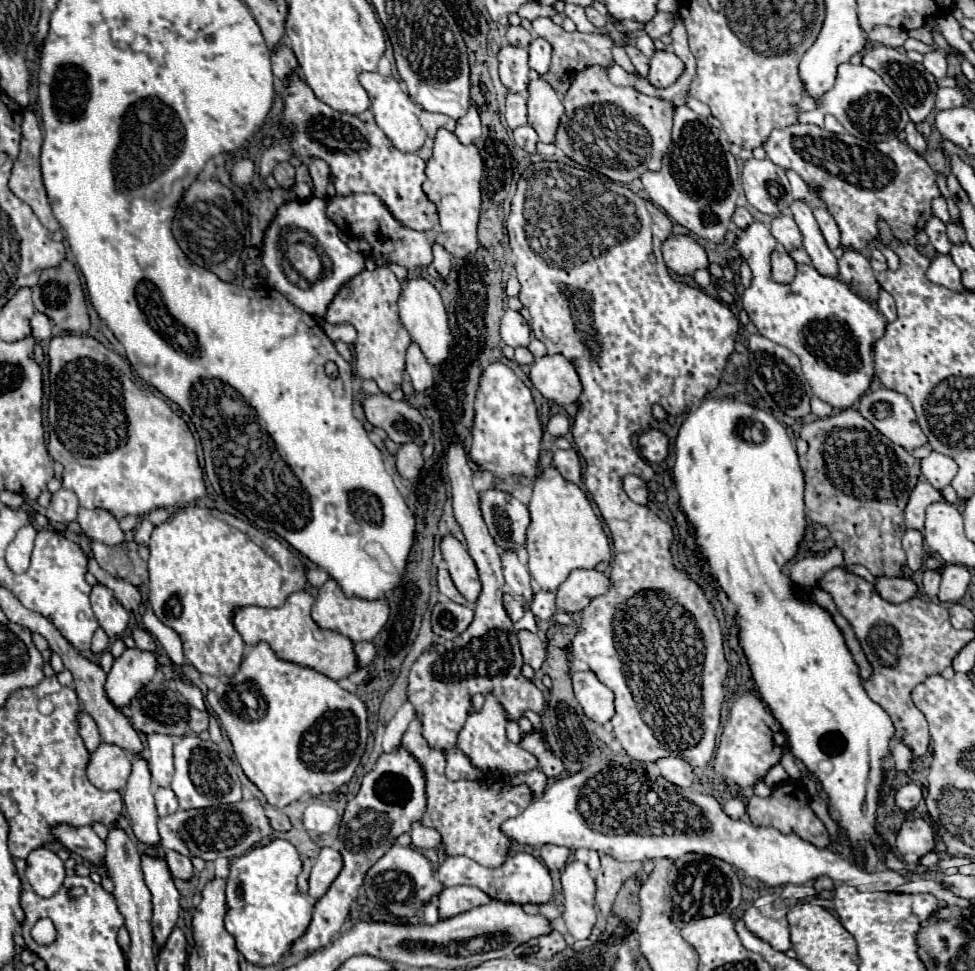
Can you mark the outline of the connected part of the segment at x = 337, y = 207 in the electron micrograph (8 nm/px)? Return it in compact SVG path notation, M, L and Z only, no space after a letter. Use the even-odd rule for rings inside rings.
M362 194L362 196L334 196L328 200L328 216L342 228L346 234L362 236L372 244L372 256L378 260L378 266L388 264L400 264L406 268L418 268L428 266L432 262L432 244L436 242L436 232L414 232L410 228L402 228L390 212L386 212L386 206L378 200L374 194Z

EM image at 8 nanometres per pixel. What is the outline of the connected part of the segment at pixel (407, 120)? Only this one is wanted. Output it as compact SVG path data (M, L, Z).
M364 72L360 76L360 84L364 86L364 90L372 100L372 112L374 112L376 124L386 132L390 142L402 152L416 152L418 148L422 148L426 140L426 132L420 126L420 120L416 116L414 100L406 92L402 92L398 80L394 80L392 76L382 76L378 72Z

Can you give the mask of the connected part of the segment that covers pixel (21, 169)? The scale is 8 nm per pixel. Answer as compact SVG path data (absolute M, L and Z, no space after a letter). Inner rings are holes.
M26 110L24 112L24 120L22 120L22 144L20 144L20 156L16 158L14 162L14 168L12 168L12 176L10 176L10 190L26 204L30 204L30 208L34 210L34 214L40 218L40 222L56 232L60 230L60 222L54 218L52 214L52 208L50 208L50 202L46 198L46 190L44 190L44 184L42 184L42 172L40 172L40 148L42 148L42 132L40 132L40 126L38 126L38 120L36 116Z

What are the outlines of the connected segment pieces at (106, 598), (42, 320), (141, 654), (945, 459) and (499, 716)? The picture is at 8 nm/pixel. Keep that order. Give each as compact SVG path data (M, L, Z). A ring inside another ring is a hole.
M98 582L92 586L90 600L92 600L92 610L96 614L96 620L106 630L106 634L110 638L122 636L122 632L128 628L128 612L114 598L112 590Z
M34 312L30 324L32 324L32 336L36 340L48 340L52 336L52 320L46 314Z
M126 648L114 660L106 680L106 694L114 706L122 708L134 698L134 692L148 684L156 672L156 656L140 648Z
M932 452L928 458L922 460L922 474L938 490L948 486L954 480L956 472L958 472L958 464L950 456L944 456L940 452Z
M488 692L484 706L476 712L470 712L464 728L456 738L456 748L470 758L470 764L486 772L486 776L480 780L446 778L446 752L428 746L426 738L422 736L422 722L418 716L414 716L402 738L406 750L418 758L426 772L428 808L422 818L422 824L440 832L442 850L446 856L464 854L488 868L502 866L514 844L502 832L502 822L512 816L518 816L530 804L530 788L526 784L512 784L510 780L518 774L528 774L538 768L538 762L530 752L518 748L508 740L506 724L506 710L498 702L498 698L492 692Z

